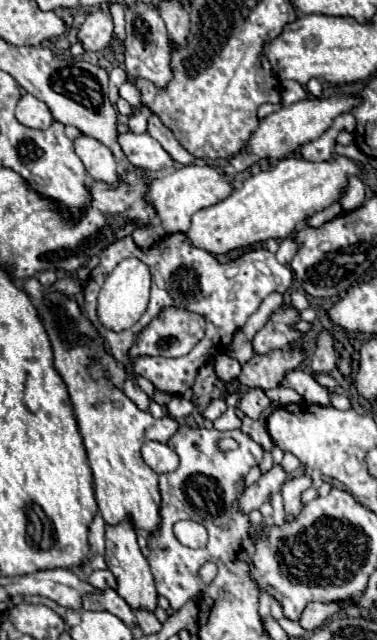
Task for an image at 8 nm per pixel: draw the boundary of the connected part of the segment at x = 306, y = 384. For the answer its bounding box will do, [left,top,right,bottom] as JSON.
[284,369,332,405]

